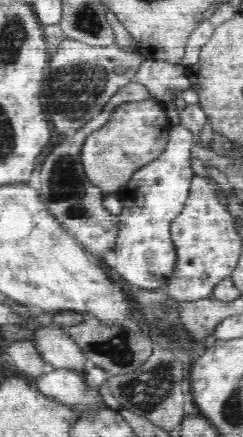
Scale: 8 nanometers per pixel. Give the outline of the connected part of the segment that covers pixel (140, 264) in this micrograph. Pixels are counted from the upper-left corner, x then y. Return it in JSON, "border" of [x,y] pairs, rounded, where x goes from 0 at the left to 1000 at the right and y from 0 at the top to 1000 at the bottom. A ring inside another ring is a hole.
{"border":[[[741,284],[708,288],[695,300],[700,320],[683,343],[613,378],[584,380],[490,437],[506,478],[490,490],[486,542],[465,568],[477,581],[477,606],[465,620],[514,638],[547,666],[687,659],[691,643],[716,636],[712,627],[728,618],[724,568],[704,545],[700,522],[716,499],[753,481],[782,437],[782,416],[798,405],[782,368],[794,357],[786,339],[802,327],[802,314],[794,302]]]}

